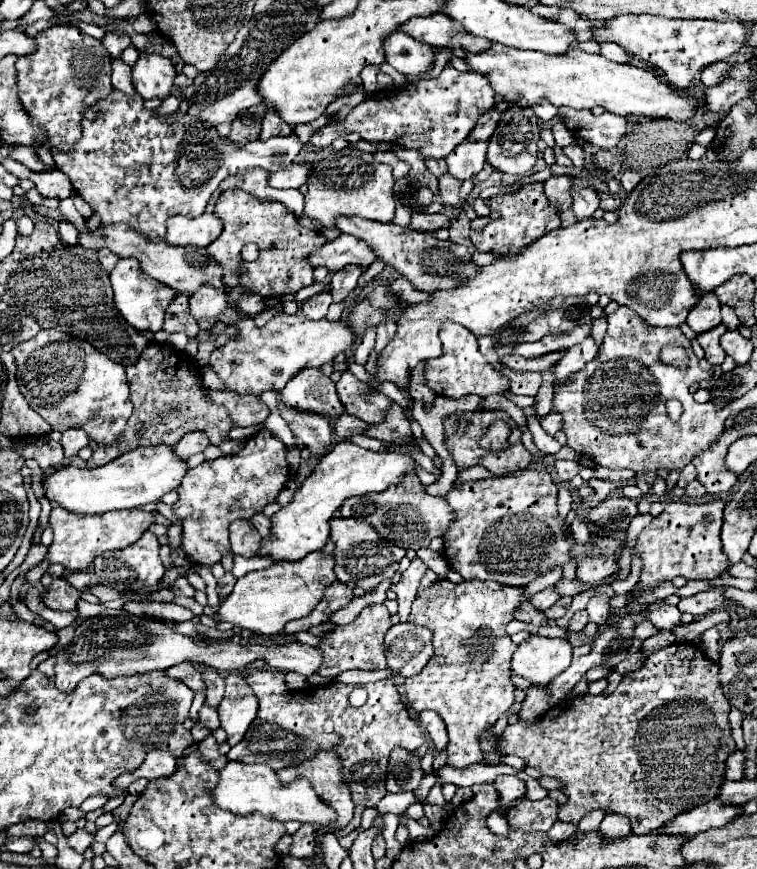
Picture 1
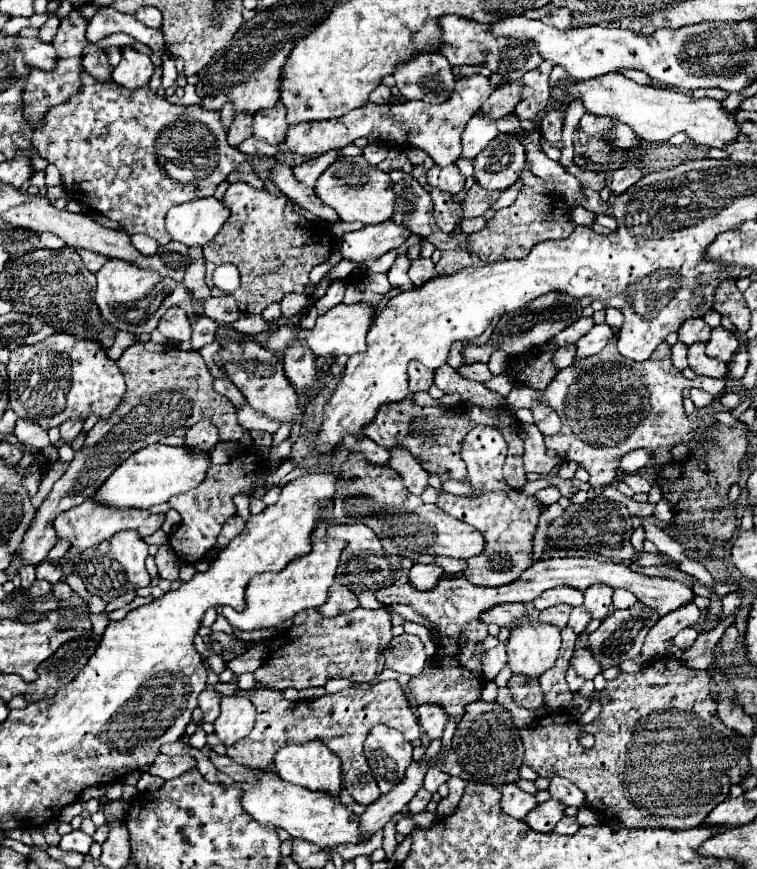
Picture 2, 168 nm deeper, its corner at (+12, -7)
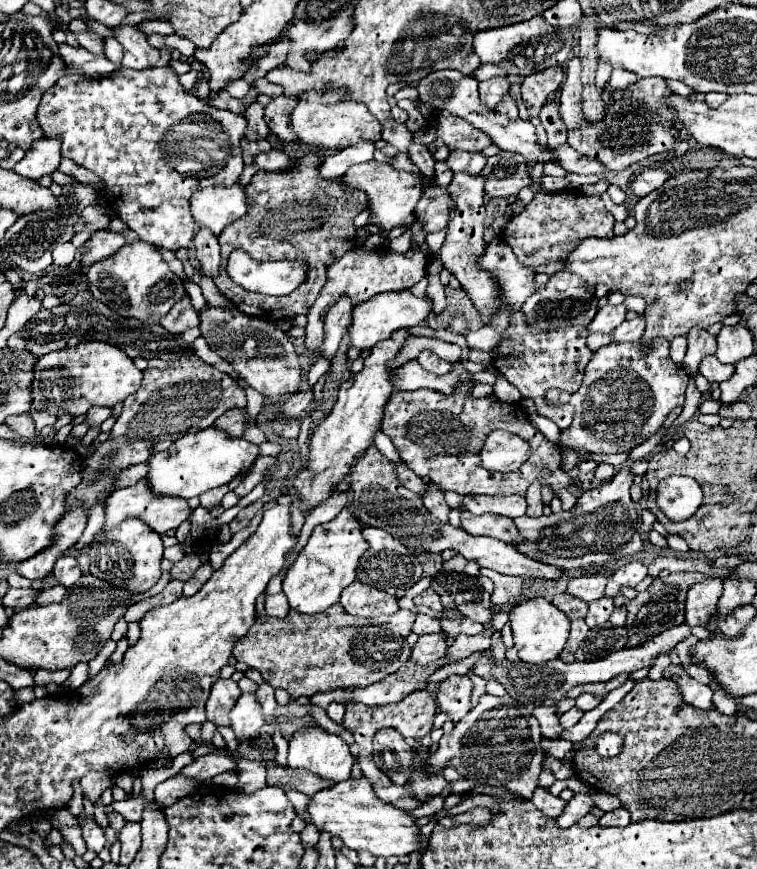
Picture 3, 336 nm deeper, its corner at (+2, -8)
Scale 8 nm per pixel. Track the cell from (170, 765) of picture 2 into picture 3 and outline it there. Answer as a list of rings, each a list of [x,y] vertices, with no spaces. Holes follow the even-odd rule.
[[[222,750],[196,758],[192,764],[188,764],[182,770],[182,774],[194,778],[196,782],[210,782],[214,776],[222,772],[238,772],[238,764],[234,762],[234,758]]]

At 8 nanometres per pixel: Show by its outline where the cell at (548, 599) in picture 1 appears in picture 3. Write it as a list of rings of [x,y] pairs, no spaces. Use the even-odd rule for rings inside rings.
[[[604,574],[582,576],[582,578],[574,578],[574,580],[570,580],[566,592],[590,604],[590,602],[594,602],[594,600],[598,600],[598,598],[604,596],[606,582],[608,582],[608,578],[606,578]]]

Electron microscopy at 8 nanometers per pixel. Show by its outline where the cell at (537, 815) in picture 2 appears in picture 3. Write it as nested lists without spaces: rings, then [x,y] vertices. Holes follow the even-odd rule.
[[[574,794],[574,798],[568,802],[568,806],[564,808],[564,812],[556,818],[560,828],[570,828],[572,824],[576,824],[582,816],[586,816],[590,810],[594,808],[594,802],[588,794]]]

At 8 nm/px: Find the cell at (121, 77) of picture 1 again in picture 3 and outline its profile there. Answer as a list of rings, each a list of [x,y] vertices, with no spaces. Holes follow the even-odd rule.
[[[80,32],[80,34],[76,34],[76,40],[82,48],[86,48],[92,54],[102,54],[102,50],[104,50],[102,36],[98,36],[94,32]]]

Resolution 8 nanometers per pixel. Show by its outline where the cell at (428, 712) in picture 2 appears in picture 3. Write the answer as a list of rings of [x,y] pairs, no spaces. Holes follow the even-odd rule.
[[[450,676],[440,684],[440,690],[436,694],[440,710],[448,714],[452,722],[458,722],[464,718],[464,714],[470,712],[470,694],[472,694],[472,680],[468,676]]]

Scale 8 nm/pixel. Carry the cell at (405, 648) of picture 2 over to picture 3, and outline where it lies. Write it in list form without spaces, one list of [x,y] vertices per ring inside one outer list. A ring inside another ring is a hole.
[[[426,634],[426,636],[418,638],[416,646],[412,648],[410,660],[418,662],[418,664],[436,662],[446,654],[446,648],[448,648],[448,644],[446,644],[444,634]]]

